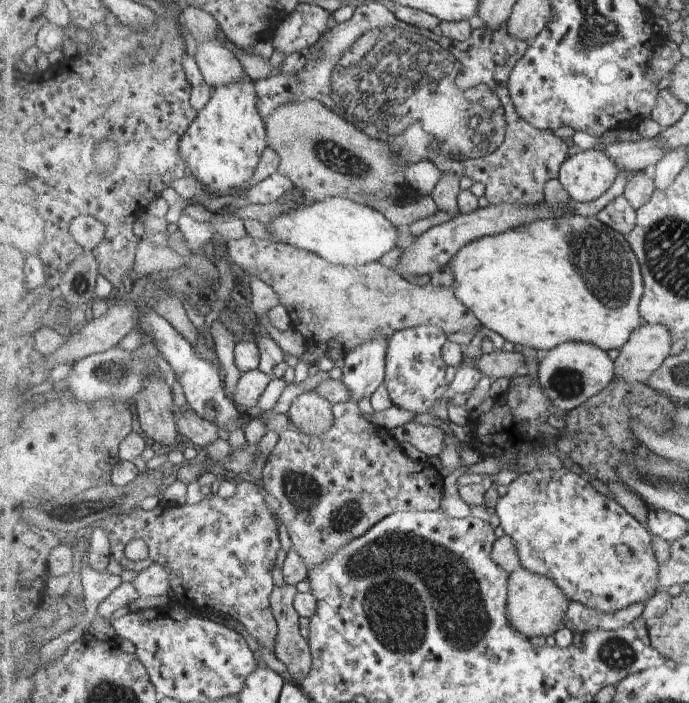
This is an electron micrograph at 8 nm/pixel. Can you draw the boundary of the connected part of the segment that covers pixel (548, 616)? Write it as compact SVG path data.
M523 567L510 574L508 584L508 620L527 639L539 636L554 636L559 630L568 626L566 613L571 604L570 598L546 575L531 573Z

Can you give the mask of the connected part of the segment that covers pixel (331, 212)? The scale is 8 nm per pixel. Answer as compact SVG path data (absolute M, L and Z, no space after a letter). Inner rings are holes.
M328 197L282 215L267 227L267 232L281 242L316 253L330 264L351 267L378 263L400 240L400 228L380 211L369 204L340 197Z

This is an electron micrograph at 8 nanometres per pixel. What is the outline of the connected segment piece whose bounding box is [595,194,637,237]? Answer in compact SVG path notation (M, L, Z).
M622 194L613 199L595 216L602 224L613 228L616 232L629 237L636 226L637 212Z

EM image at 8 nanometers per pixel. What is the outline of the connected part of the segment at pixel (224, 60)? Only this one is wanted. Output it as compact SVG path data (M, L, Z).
M219 42L197 43L194 58L204 80L213 88L249 77L236 55Z

